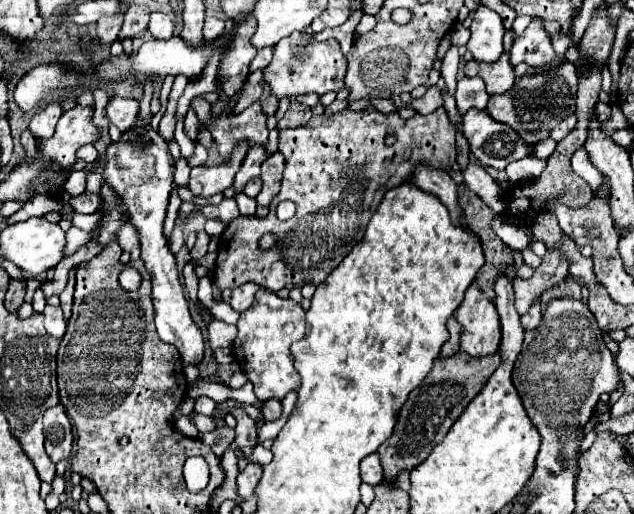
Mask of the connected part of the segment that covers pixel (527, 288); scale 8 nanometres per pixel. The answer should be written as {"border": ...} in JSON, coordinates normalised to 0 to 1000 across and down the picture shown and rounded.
{"border":[[[864,484],[855,500],[855,512],[845,519],[842,535],[836,543],[811,543],[811,570],[814,570],[814,601],[820,613],[826,613],[839,586],[852,578],[858,566],[864,566],[871,554],[896,539],[899,508],[877,484]]]}

